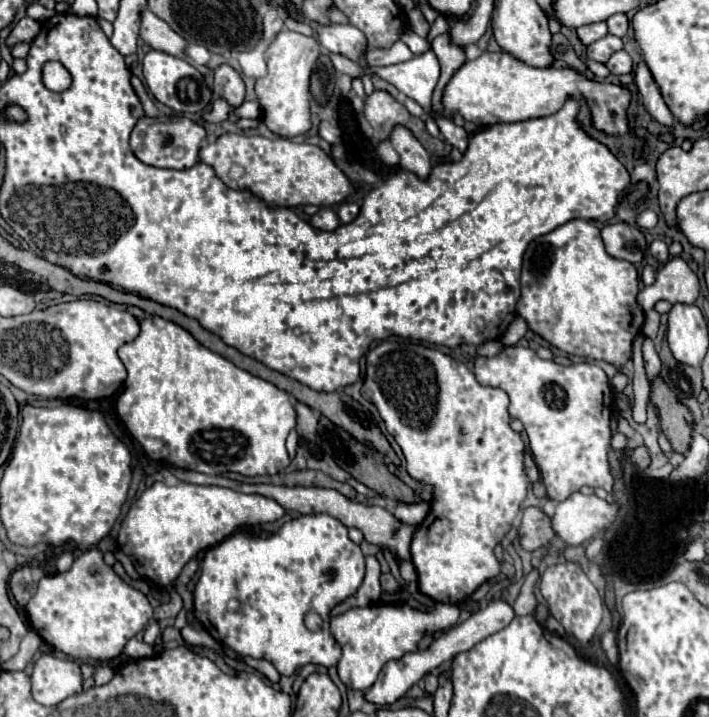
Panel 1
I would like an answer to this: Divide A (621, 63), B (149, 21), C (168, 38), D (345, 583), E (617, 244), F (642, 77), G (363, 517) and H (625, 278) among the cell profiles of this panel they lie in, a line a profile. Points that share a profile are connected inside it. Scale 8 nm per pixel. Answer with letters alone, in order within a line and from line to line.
A
B C
D
E
F
G
H

